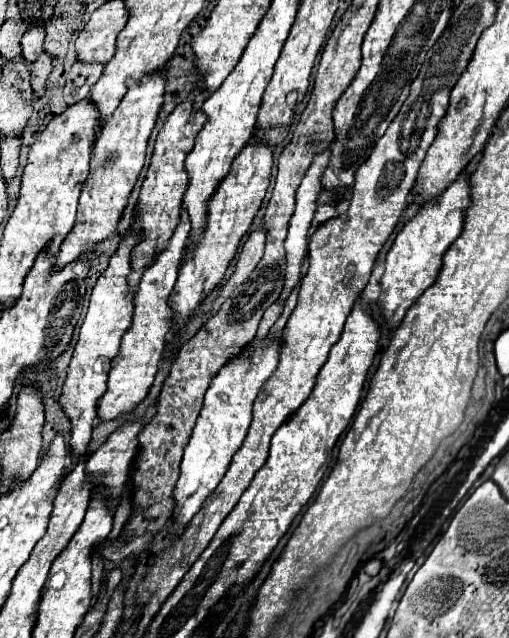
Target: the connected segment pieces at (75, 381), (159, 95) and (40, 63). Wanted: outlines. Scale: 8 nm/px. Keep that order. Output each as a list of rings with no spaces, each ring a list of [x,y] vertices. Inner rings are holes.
[[[130,230],[122,242],[116,254],[110,258],[110,264],[106,272],[98,278],[92,296],[90,296],[90,306],[86,312],[86,318],[80,326],[80,336],[78,344],[72,354],[72,362],[68,366],[68,376],[62,386],[62,396],[60,396],[60,406],[64,414],[72,422],[72,456],[74,458],[86,458],[88,456],[88,444],[92,438],[92,428],[96,422],[96,404],[106,392],[106,380],[108,380],[108,370],[112,358],[118,354],[118,346],[122,340],[122,334],[128,330],[132,324],[132,312],[134,312],[134,296],[130,292],[130,286],[126,282],[126,276],[130,274],[130,252],[138,242],[138,234]]]
[[[156,72],[142,82],[130,82],[126,96],[122,98],[120,106],[102,126],[94,146],[92,146],[92,160],[90,160],[90,174],[82,186],[78,216],[74,228],[62,242],[60,252],[56,254],[54,270],[62,270],[66,264],[74,262],[80,254],[92,252],[102,240],[110,238],[116,232],[116,226],[124,214],[128,204],[128,196],[134,190],[138,174],[144,166],[148,138],[156,124],[158,110],[164,100],[164,74]]]
[[[42,52],[36,58],[36,62],[30,66],[30,72],[32,72],[32,90],[34,90],[34,94],[42,96],[46,92],[46,88],[44,88],[46,78],[52,72],[52,56]]]

